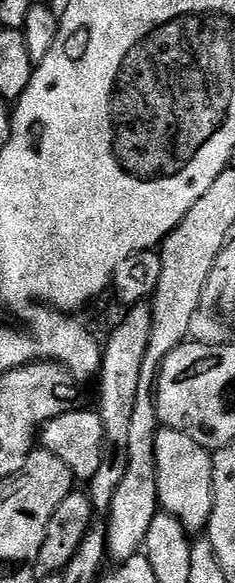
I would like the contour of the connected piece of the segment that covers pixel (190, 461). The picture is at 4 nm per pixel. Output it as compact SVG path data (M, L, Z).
M161 427L156 434L156 499L159 507L168 512L174 518L180 520L180 524L189 534L200 534L207 529L208 519L214 506L214 494L212 493L212 458L213 453L203 448L194 438L182 434L173 428Z

